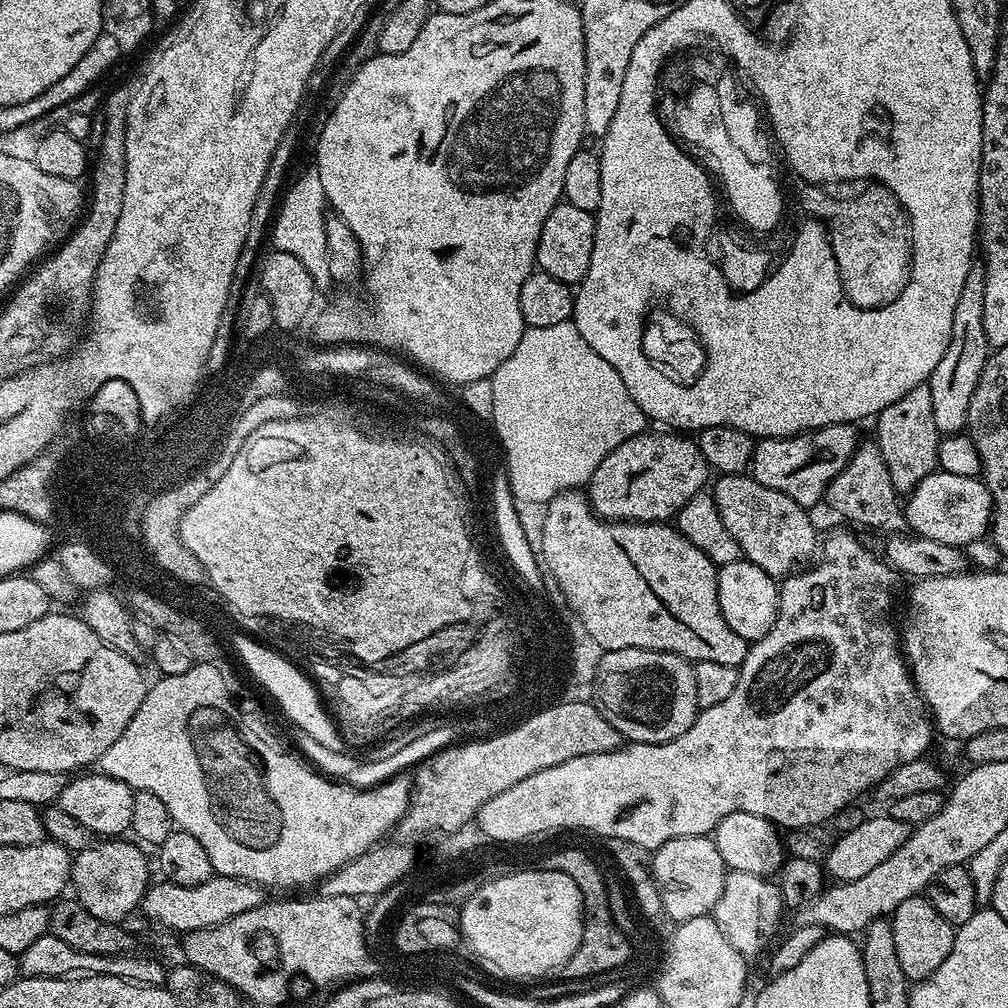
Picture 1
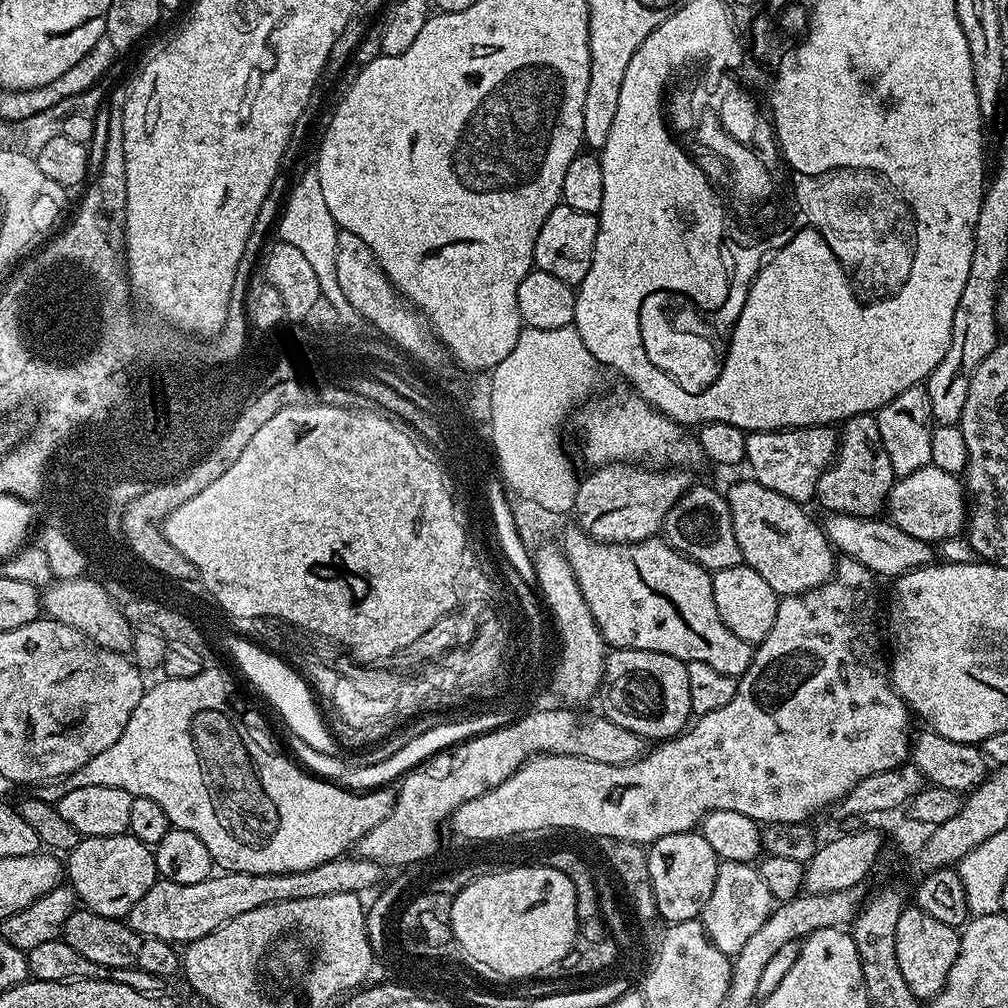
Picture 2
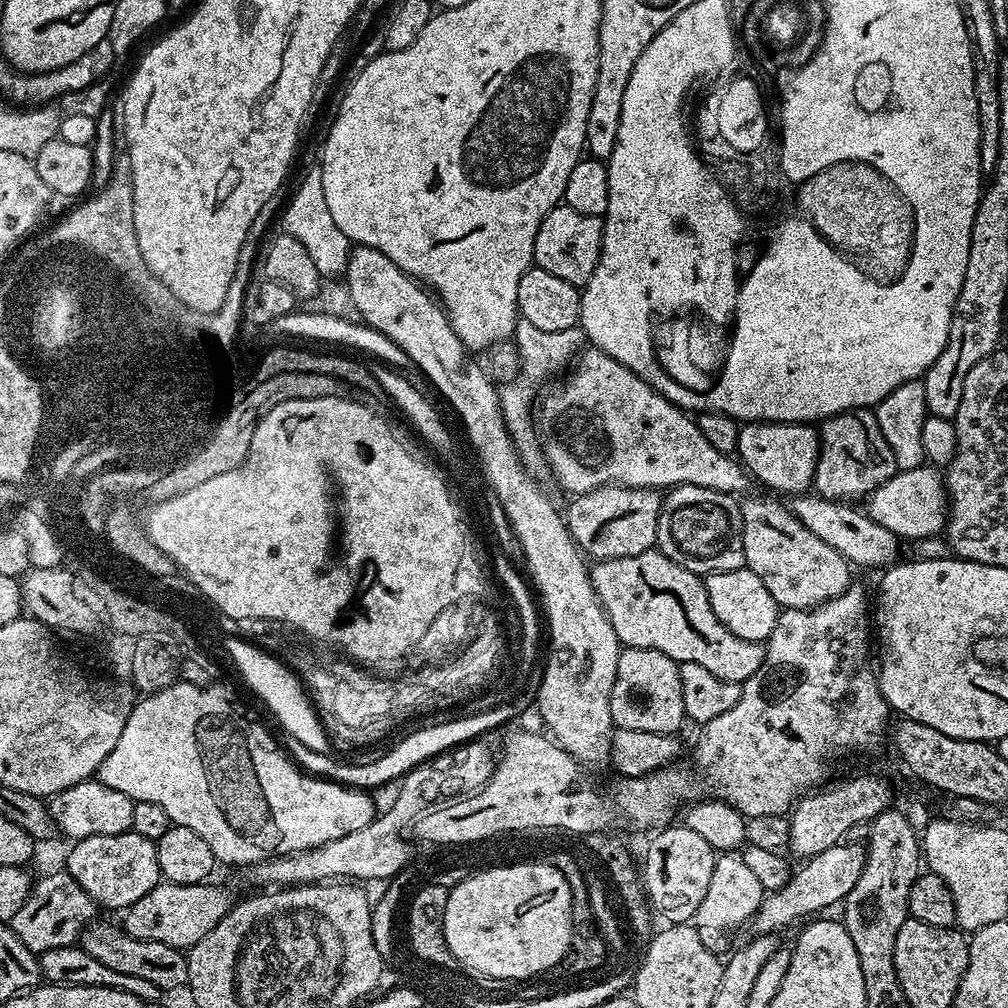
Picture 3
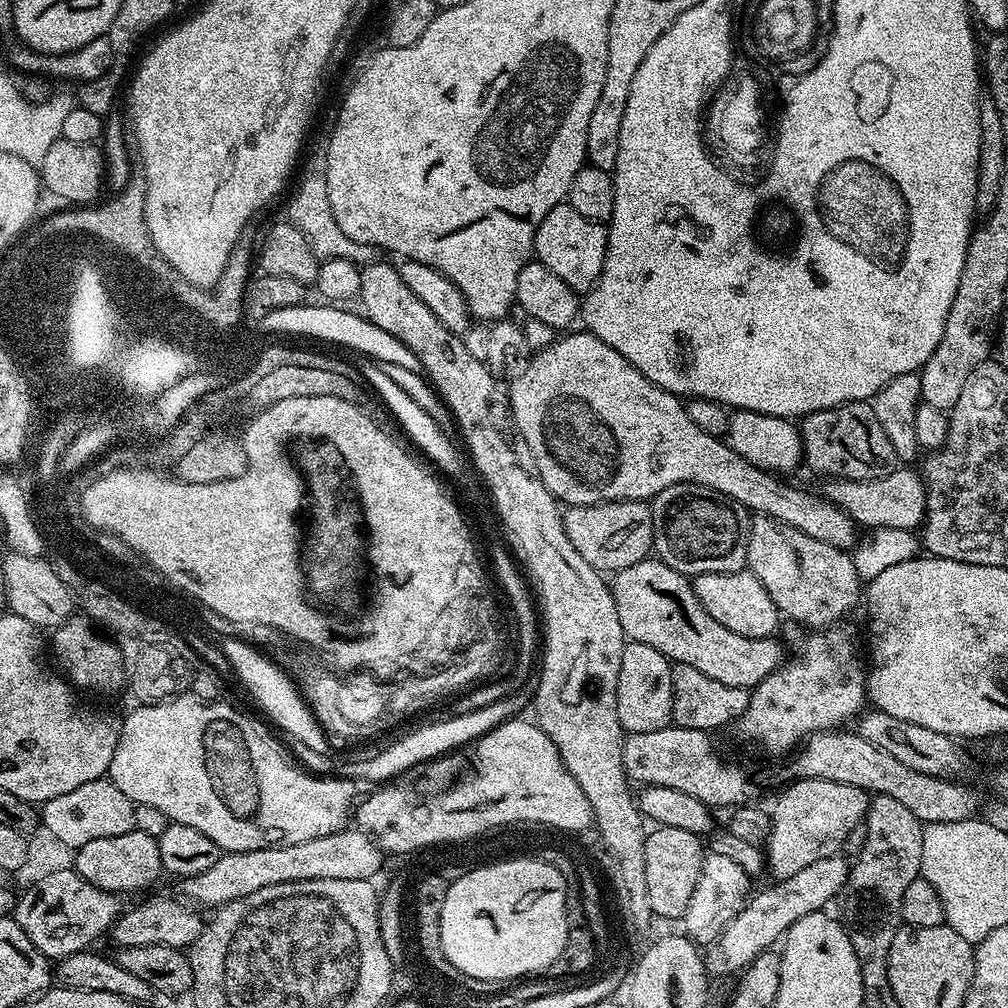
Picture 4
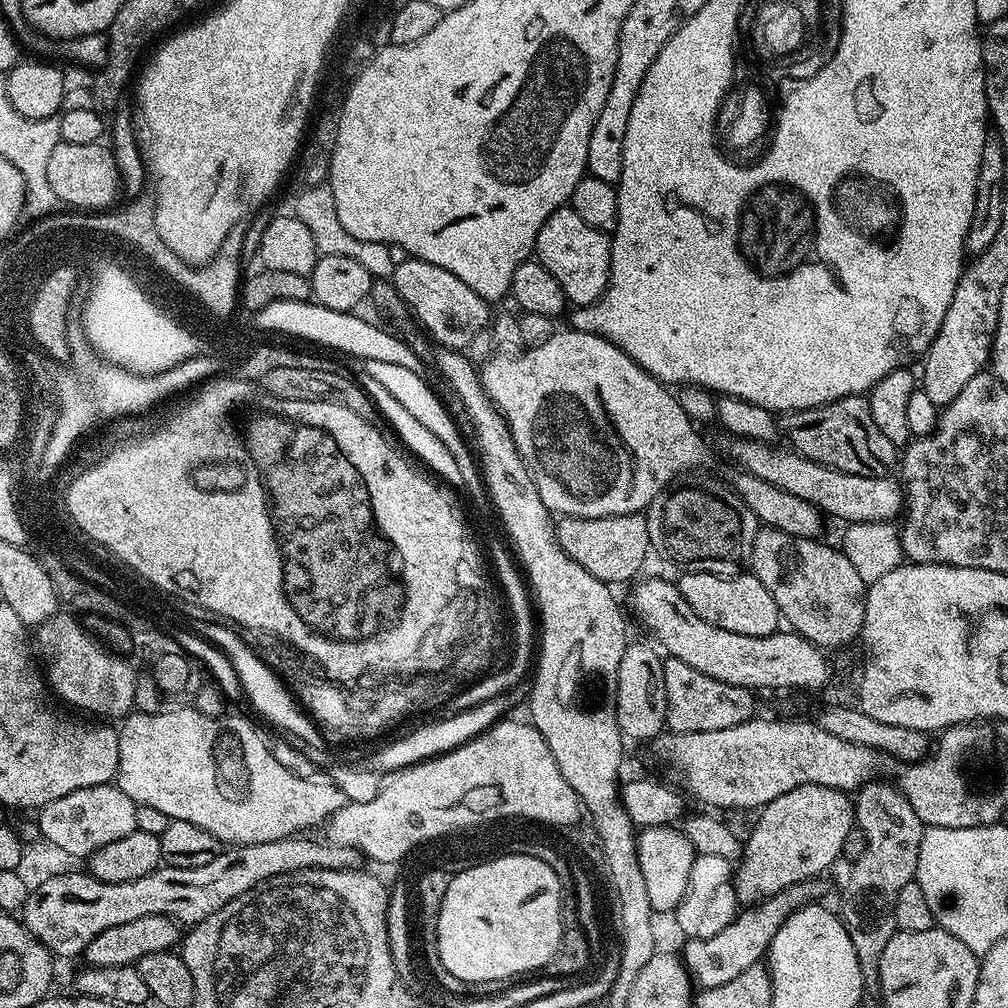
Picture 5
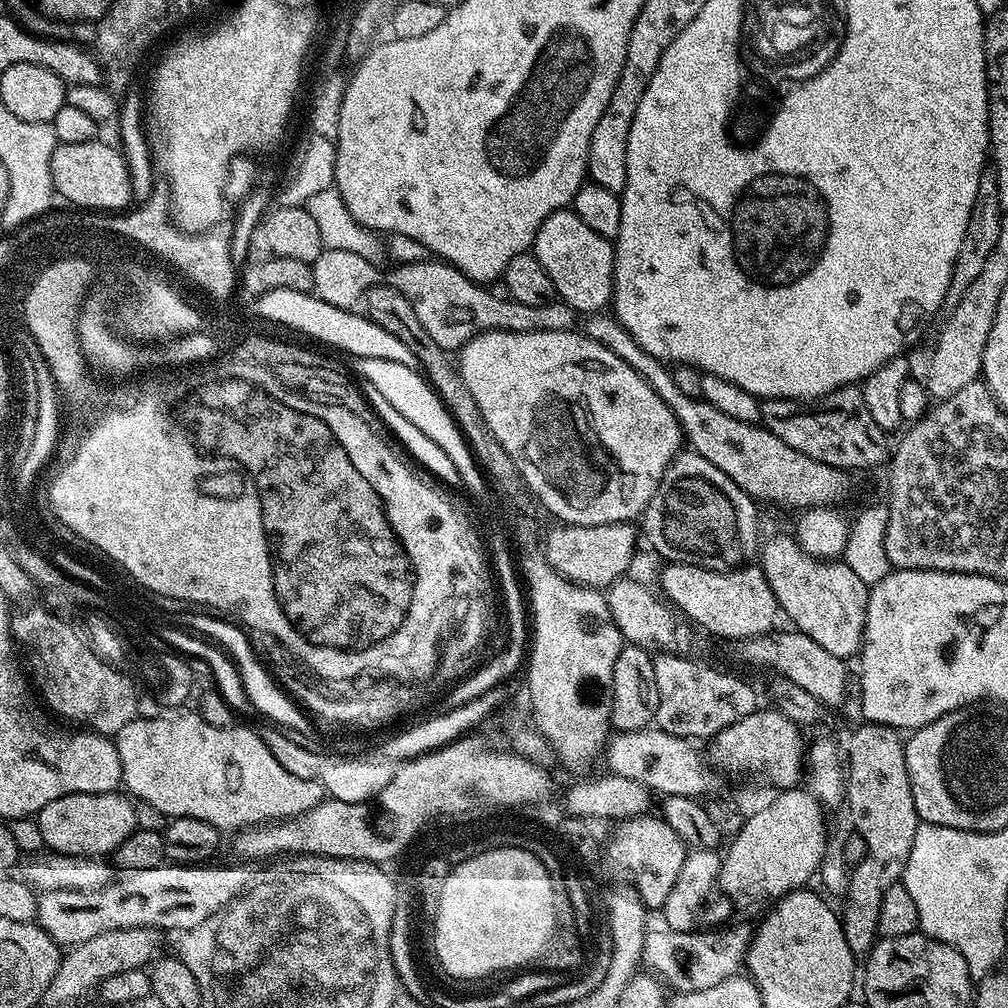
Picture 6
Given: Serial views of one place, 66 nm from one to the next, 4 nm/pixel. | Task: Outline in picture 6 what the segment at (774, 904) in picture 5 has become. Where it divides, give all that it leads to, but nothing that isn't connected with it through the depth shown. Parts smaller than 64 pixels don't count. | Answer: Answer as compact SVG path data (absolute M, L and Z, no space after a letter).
M736 924L725 932L670 932L649 931L644 940L642 964L651 975L659 978L669 989L683 994L694 990L706 990L726 982L726 978L737 975L745 967L748 948L752 944L753 929L744 924Z

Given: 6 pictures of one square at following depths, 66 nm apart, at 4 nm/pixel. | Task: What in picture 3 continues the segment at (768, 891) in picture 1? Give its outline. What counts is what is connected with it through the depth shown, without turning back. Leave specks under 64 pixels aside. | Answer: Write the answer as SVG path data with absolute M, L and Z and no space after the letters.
M717 855L714 875L710 877L706 898L702 898L698 910L691 918L691 923L695 925L698 937L702 940L702 946L713 950L716 954L727 953L728 939L731 938L732 932L738 931L747 920L749 923L755 917L765 895L762 882L758 882L758 877L747 868L743 855Z

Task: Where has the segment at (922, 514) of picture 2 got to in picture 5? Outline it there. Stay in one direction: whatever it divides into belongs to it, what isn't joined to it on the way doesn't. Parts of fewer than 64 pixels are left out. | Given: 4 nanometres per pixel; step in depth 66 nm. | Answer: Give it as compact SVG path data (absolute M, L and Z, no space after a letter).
M747 438L729 439L728 452L737 460L745 472L762 478L798 498L806 498L829 517L837 516L843 522L876 523L878 521L895 521L904 507L904 489L899 479L887 476L855 476L839 472L836 468L827 468L825 464L814 462L800 455L795 450L783 452L772 442L749 440Z

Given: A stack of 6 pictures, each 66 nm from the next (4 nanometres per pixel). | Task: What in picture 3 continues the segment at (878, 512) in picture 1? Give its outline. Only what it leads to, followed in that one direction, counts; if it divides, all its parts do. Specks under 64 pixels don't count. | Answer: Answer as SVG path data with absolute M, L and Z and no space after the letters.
M854 408L850 412L839 412L837 416L830 416L823 421L818 431L820 453L812 479L815 495L828 500L860 502L878 490L878 486L896 476L898 469L894 453L890 451L886 438L882 438L875 411Z

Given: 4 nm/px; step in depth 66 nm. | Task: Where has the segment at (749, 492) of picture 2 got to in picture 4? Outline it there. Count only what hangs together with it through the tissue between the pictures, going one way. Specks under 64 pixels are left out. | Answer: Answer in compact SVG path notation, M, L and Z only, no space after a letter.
M759 514L752 516L752 533L748 543L747 571L752 572L766 586L766 594L785 617L797 620L808 630L833 627L839 623L862 598L862 581L852 560L853 555L845 549L819 542L770 518Z

